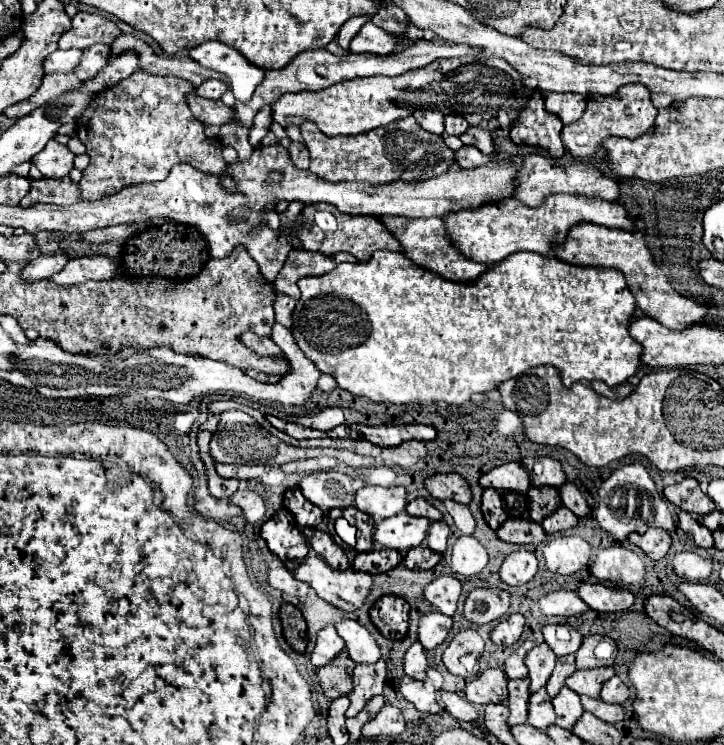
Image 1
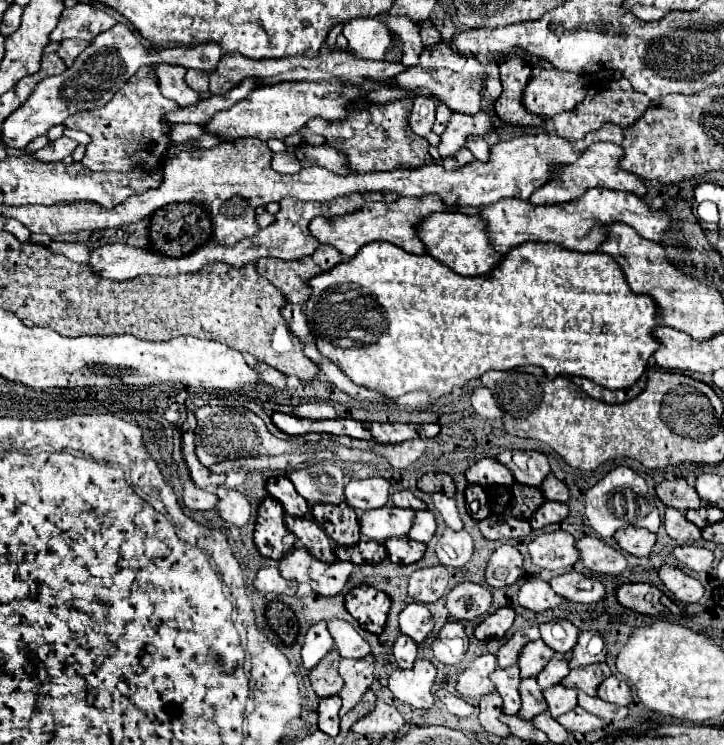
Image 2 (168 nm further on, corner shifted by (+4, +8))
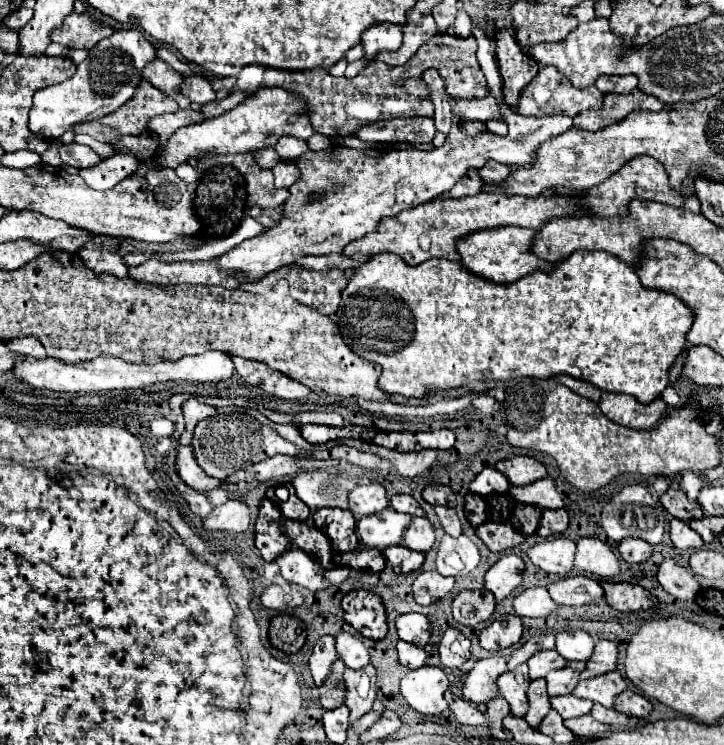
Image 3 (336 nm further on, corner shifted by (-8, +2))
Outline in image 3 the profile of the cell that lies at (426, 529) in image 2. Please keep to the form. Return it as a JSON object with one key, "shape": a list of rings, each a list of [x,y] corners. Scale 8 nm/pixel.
{"shape":[[[412,518],[410,526],[402,536],[402,544],[410,550],[428,552],[434,546],[434,528],[428,518]]]}

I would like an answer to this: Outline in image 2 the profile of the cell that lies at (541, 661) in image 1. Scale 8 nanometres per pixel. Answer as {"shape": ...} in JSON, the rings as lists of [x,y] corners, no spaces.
{"shape":[[[534,640],[530,644],[526,644],[520,652],[520,676],[522,678],[530,678],[530,676],[538,676],[538,672],[542,672],[542,668],[548,664],[548,660],[552,658],[552,648],[548,648],[542,640]]]}

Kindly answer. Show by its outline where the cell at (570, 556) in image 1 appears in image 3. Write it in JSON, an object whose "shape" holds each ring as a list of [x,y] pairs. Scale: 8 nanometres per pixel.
{"shape":[[[552,538],[542,544],[534,544],[528,550],[528,558],[532,560],[534,566],[542,568],[548,574],[558,574],[566,576],[574,568],[574,550],[576,544],[566,538]]]}

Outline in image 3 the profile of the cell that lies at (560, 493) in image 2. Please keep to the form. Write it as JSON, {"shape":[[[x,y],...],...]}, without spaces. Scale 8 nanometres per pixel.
{"shape":[[[550,478],[536,480],[528,486],[510,486],[508,492],[516,502],[522,502],[522,504],[532,504],[538,508],[562,508],[564,506],[560,492],[556,490]]]}

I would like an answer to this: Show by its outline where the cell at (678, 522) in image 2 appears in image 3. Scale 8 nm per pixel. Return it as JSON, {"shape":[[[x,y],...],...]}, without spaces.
{"shape":[[[676,518],[670,520],[670,540],[678,550],[700,550],[704,544],[700,534],[696,534],[688,522]]]}

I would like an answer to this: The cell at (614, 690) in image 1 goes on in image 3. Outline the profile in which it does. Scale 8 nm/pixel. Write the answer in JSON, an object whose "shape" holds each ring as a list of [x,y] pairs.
{"shape":[[[624,690],[622,694],[616,696],[616,710],[630,714],[630,716],[638,716],[638,718],[646,718],[652,712],[652,704],[650,700],[646,700],[644,696],[632,692],[632,690]]]}

